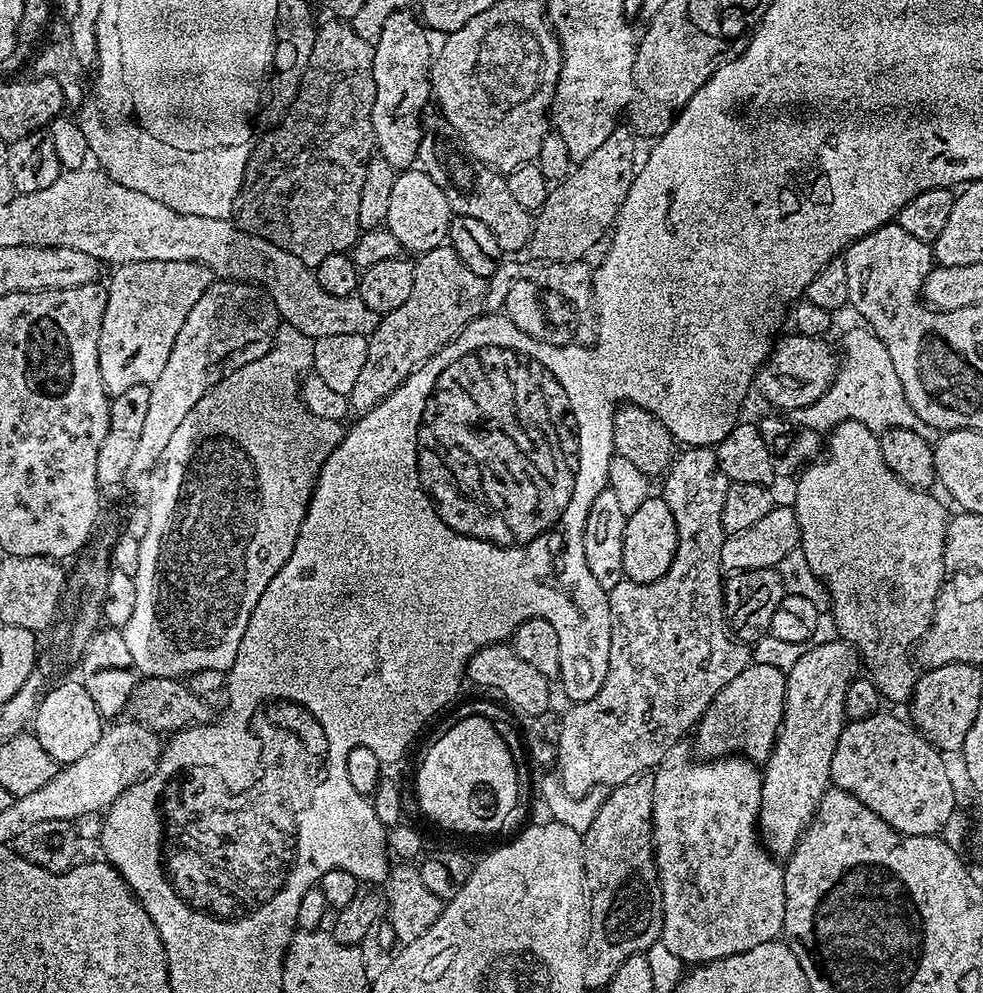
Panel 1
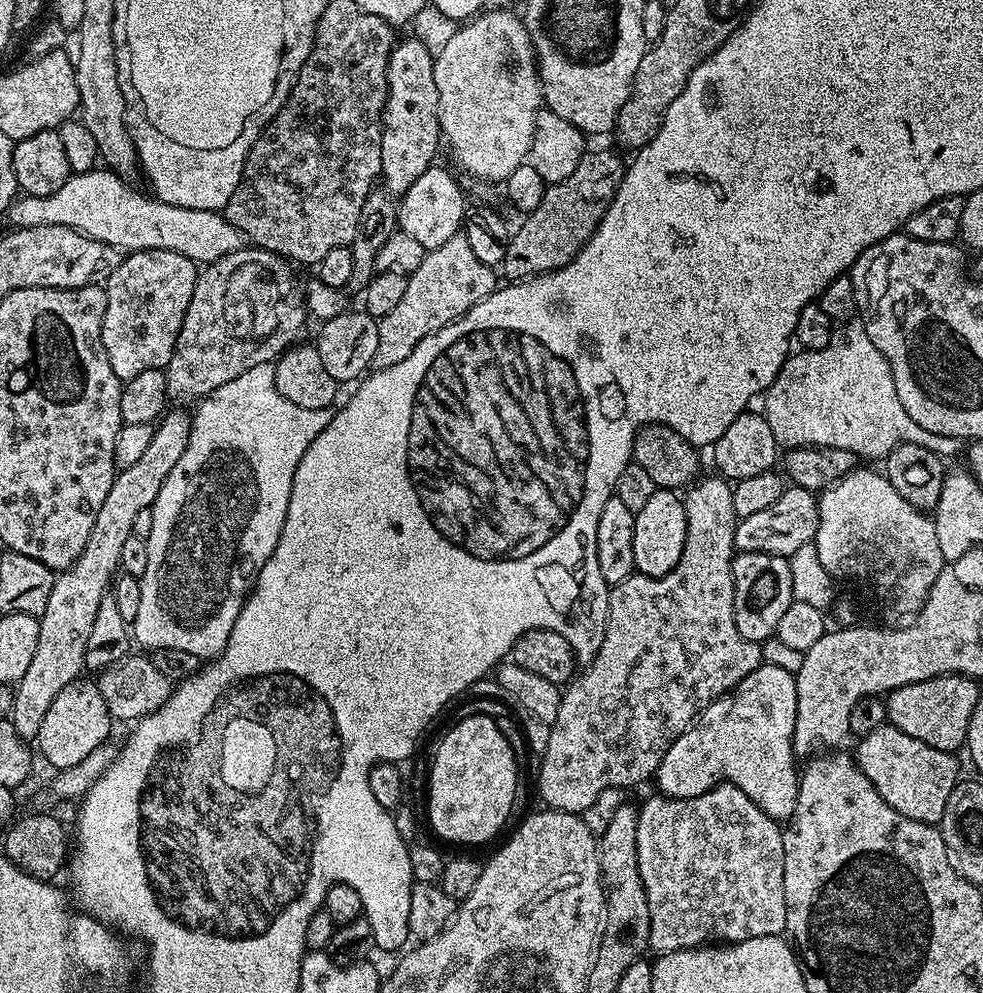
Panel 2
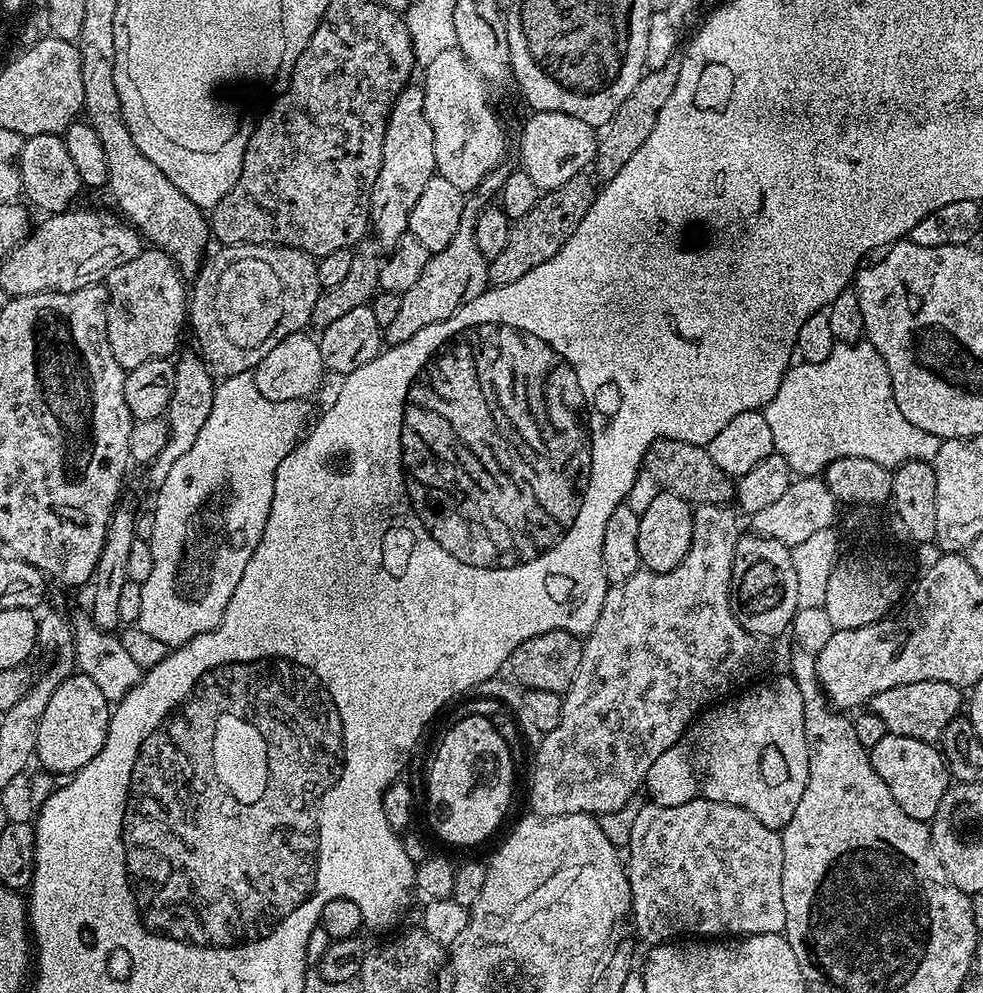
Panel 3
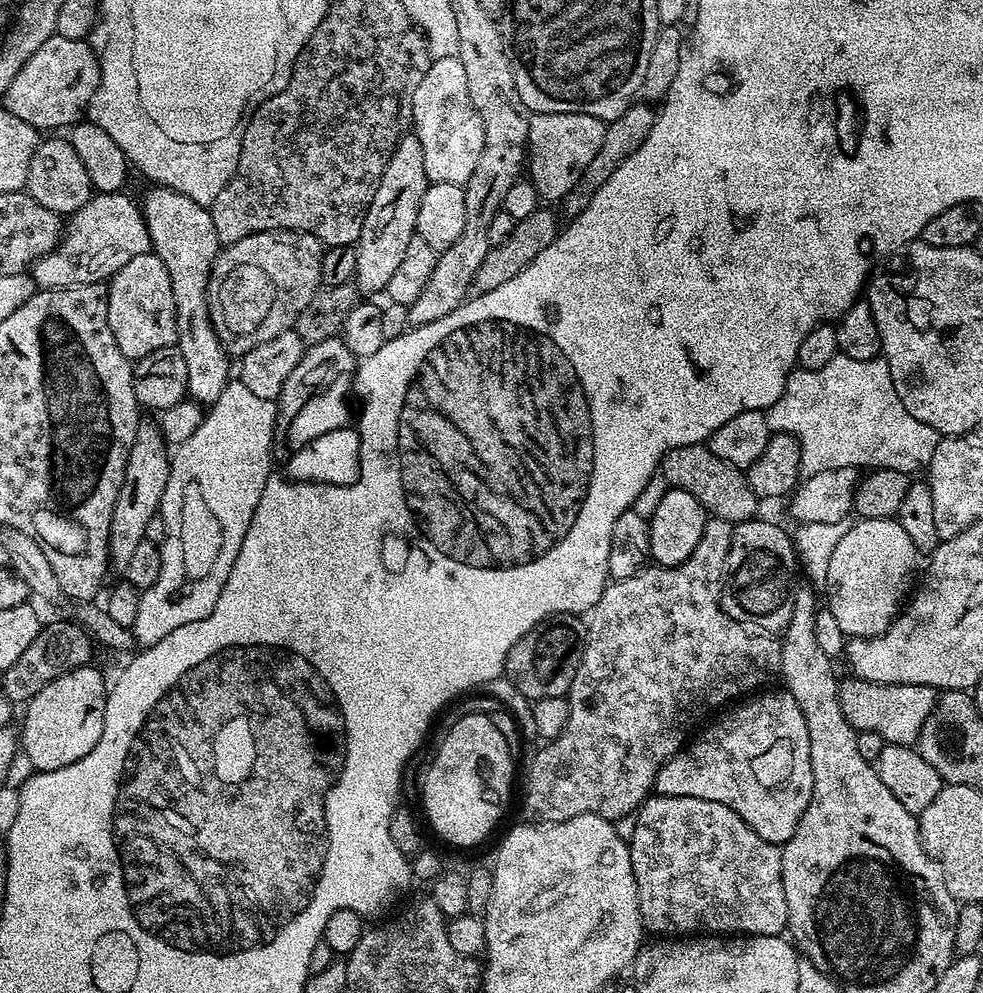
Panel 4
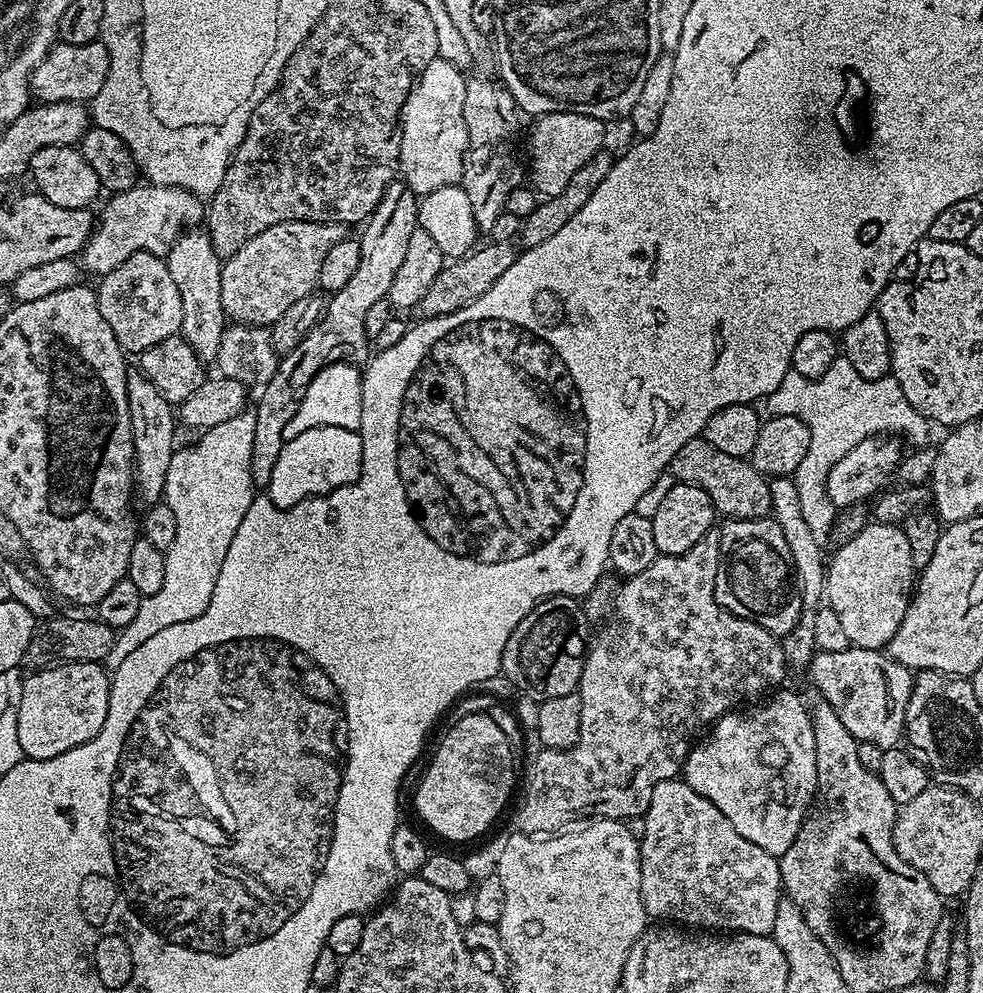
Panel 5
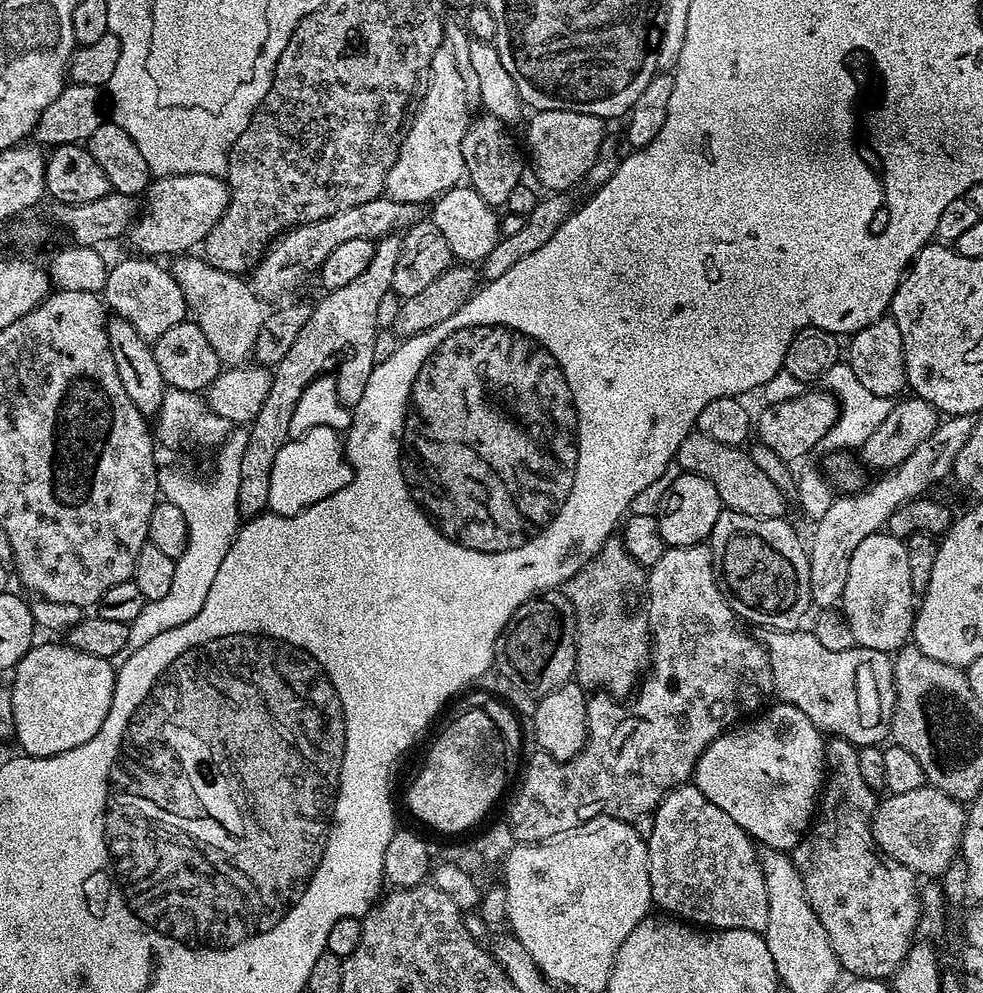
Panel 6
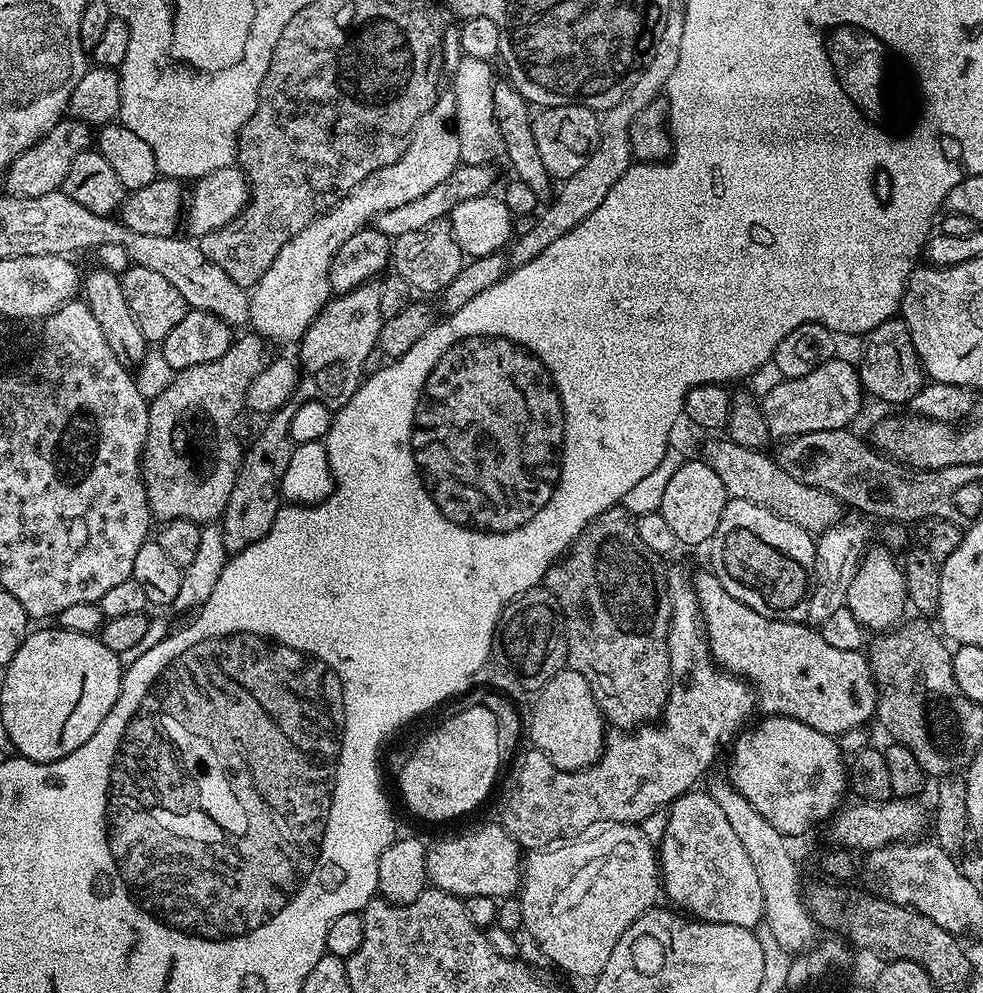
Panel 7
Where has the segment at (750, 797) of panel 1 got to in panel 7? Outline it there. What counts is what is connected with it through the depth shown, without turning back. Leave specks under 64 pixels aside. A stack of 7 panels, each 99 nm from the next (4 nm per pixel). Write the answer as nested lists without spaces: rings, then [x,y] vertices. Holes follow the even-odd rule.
[[[700,791],[682,794],[667,809],[665,836],[658,843],[658,867],[663,895],[668,895],[681,913],[704,920],[707,924],[729,924],[755,929],[756,923],[764,920],[762,882],[758,882],[758,870],[754,870],[746,849],[742,847],[742,842],[738,842],[730,822],[726,822],[726,814],[722,814],[722,806],[714,802],[711,791]]]

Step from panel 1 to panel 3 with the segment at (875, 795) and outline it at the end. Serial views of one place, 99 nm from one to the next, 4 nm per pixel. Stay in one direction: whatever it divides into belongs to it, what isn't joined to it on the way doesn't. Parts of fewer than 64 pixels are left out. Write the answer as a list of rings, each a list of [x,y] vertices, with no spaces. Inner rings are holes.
[[[890,734],[871,748],[870,755],[878,778],[882,778],[890,794],[894,794],[894,802],[898,802],[910,818],[932,821],[950,787],[950,773],[943,751],[936,744],[927,744],[918,738]]]

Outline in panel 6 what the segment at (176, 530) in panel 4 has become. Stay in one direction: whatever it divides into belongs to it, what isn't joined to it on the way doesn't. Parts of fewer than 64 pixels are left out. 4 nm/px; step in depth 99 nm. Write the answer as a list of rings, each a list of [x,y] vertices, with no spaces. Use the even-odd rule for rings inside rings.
[[[244,430],[229,431],[227,438],[220,445],[216,456],[216,469],[209,476],[195,476],[184,468],[161,467],[156,473],[160,483],[160,496],[174,502],[178,510],[186,517],[188,541],[186,550],[175,561],[174,582],[170,586],[170,594],[157,600],[149,600],[144,605],[142,614],[127,625],[128,644],[112,656],[112,667],[120,669],[146,642],[158,638],[158,634],[166,634],[166,630],[174,630],[182,626],[182,622],[190,622],[194,614],[202,610],[202,602],[206,602],[206,594],[210,594],[210,586],[218,575],[218,566],[222,566],[222,558],[226,558],[226,550],[234,542],[242,523],[238,510],[238,482],[242,474],[242,454],[246,451],[248,433]]]

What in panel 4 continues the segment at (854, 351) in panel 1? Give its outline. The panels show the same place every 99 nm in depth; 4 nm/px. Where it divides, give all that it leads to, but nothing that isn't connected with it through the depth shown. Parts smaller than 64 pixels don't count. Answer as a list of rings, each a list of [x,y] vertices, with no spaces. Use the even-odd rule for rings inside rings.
[[[838,354],[822,370],[794,370],[778,402],[764,417],[769,433],[785,432],[800,443],[801,477],[835,468],[885,468],[915,474],[919,468],[927,469],[942,438],[902,406],[883,358],[859,360]]]

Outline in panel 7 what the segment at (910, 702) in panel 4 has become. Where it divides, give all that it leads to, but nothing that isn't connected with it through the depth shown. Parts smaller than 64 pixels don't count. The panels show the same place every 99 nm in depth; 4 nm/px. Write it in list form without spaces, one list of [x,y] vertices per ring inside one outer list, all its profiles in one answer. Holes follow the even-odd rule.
[[[711,570],[695,573],[692,580],[692,589],[696,591],[696,601],[700,607],[700,619],[704,621],[704,635],[708,637],[708,649],[712,651],[713,661],[724,671],[739,676],[742,680],[747,680],[752,685],[757,697],[758,708],[764,716],[789,716],[798,722],[806,722],[806,726],[814,726],[814,730],[818,730],[822,734],[839,738],[845,732],[854,730],[855,728],[864,728],[867,720],[870,721],[876,715],[876,683],[872,677],[872,667],[868,664],[867,655],[863,651],[851,652],[850,650],[838,650],[835,646],[830,646],[830,642],[826,642],[826,638],[822,638],[822,634],[818,630],[813,630],[807,623],[797,622],[794,620],[775,620],[774,618],[766,618],[762,614],[758,614],[758,610],[750,610],[750,606],[746,606],[742,602],[738,602],[738,598],[734,598],[734,594],[730,594],[726,590],[726,586],[722,586],[722,582],[718,582],[718,578]]]

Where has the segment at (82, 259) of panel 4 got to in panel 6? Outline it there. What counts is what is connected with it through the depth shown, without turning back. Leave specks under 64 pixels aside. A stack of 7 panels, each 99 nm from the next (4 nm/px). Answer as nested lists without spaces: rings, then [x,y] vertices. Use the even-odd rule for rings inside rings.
[[[178,174],[177,176],[162,176],[156,179],[153,179],[149,183],[148,191],[142,200],[142,207],[139,209],[138,215],[135,220],[132,221],[132,227],[128,229],[126,233],[126,240],[129,240],[134,247],[137,248],[137,253],[148,255],[149,257],[160,258],[160,255],[168,255],[168,258],[175,257],[179,254],[187,253],[189,250],[195,249],[192,248],[195,246],[203,245],[206,234],[214,226],[214,222],[218,222],[218,218],[222,218],[222,214],[226,210],[228,205],[228,185],[223,179],[219,176],[211,176],[210,174]]]

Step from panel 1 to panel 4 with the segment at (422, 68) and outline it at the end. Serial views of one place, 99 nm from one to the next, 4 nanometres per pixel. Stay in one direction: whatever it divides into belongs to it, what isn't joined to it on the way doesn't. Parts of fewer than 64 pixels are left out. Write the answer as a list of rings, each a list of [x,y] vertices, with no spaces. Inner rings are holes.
[[[415,134],[401,135],[396,141],[396,148],[390,154],[386,162],[386,170],[378,182],[378,190],[374,190],[374,198],[366,210],[366,218],[362,222],[362,234],[356,241],[356,274],[354,283],[361,293],[380,292],[387,289],[391,276],[398,270],[402,263],[402,257],[410,247],[410,238],[416,235],[416,223],[418,222],[418,206],[422,206],[422,194],[426,194],[430,181],[422,166],[422,146]]]

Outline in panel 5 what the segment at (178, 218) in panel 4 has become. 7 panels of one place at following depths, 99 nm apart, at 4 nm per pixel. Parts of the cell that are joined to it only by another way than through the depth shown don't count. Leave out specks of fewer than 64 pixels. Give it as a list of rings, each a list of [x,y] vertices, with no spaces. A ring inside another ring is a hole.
[[[186,230],[176,239],[166,257],[170,278],[174,278],[174,286],[178,286],[178,294],[182,298],[182,326],[179,335],[205,362],[215,361],[218,346],[222,346],[222,334],[226,327],[226,317],[222,306],[222,258],[214,250],[207,231]]]

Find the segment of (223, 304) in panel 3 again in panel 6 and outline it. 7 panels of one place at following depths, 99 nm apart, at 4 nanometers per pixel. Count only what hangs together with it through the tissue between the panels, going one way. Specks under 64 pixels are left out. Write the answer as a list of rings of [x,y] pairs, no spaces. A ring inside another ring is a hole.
[[[385,194],[370,202],[362,202],[358,206],[350,206],[350,210],[338,210],[338,214],[330,214],[330,218],[322,218],[318,222],[300,224],[281,232],[269,244],[264,255],[256,262],[256,267],[250,273],[250,283],[256,295],[265,302],[276,300],[287,294],[291,288],[296,288],[304,280],[307,272],[315,273],[320,264],[342,242],[350,238],[366,238],[381,240],[383,236],[403,233],[417,223],[422,216],[419,204],[394,202],[391,196]]]

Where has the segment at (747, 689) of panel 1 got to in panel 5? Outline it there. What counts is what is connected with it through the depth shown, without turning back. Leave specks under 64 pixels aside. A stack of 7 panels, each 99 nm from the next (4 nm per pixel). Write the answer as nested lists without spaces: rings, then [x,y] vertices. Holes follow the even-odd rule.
[[[779,692],[772,694],[777,696],[769,695],[760,702],[765,704],[757,703],[752,706],[757,708],[752,708],[749,712],[733,710],[720,717],[711,725],[710,731],[703,739],[693,743],[682,769],[684,783],[689,784],[698,794],[702,794],[702,798],[718,806],[718,810],[726,814],[726,822],[730,822],[730,826],[734,826],[734,830],[738,830],[738,834],[742,834],[746,842],[754,842],[754,846],[777,858],[786,854],[794,838],[798,838],[798,830],[803,826],[812,801],[816,798],[818,778],[809,705],[803,704],[792,692]]]

